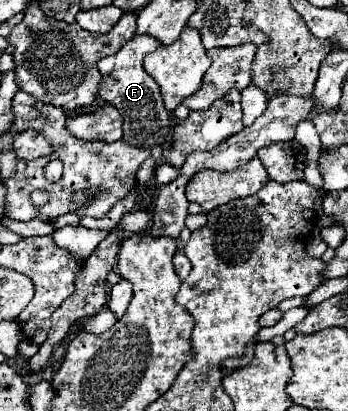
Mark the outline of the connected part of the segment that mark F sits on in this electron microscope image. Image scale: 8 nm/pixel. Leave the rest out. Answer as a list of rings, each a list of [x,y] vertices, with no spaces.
[[[135,35],[115,55],[103,57],[97,63],[97,67],[103,75],[101,85],[99,85],[99,97],[105,103],[111,103],[119,109],[119,113],[125,121],[123,123],[123,131],[125,131],[123,139],[127,143],[135,143],[137,147],[147,147],[147,149],[151,149],[155,145],[163,145],[171,133],[171,115],[161,101],[159,85],[143,69],[143,57],[149,51],[155,51],[159,45],[161,43],[151,35]]]

